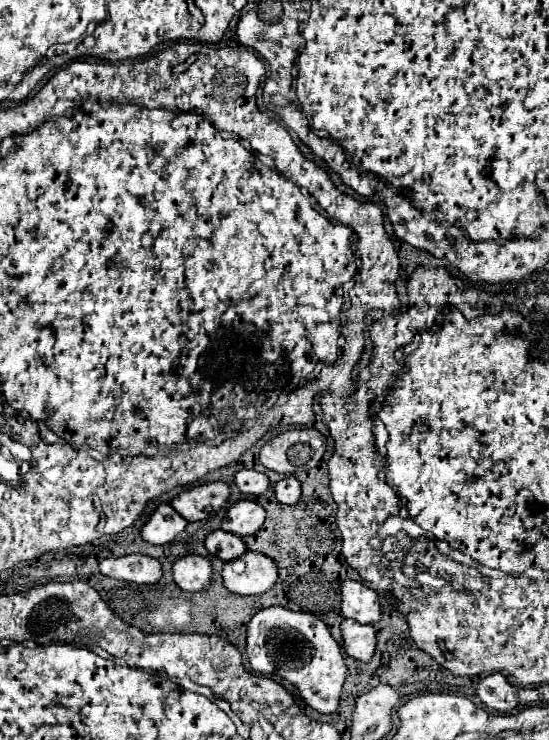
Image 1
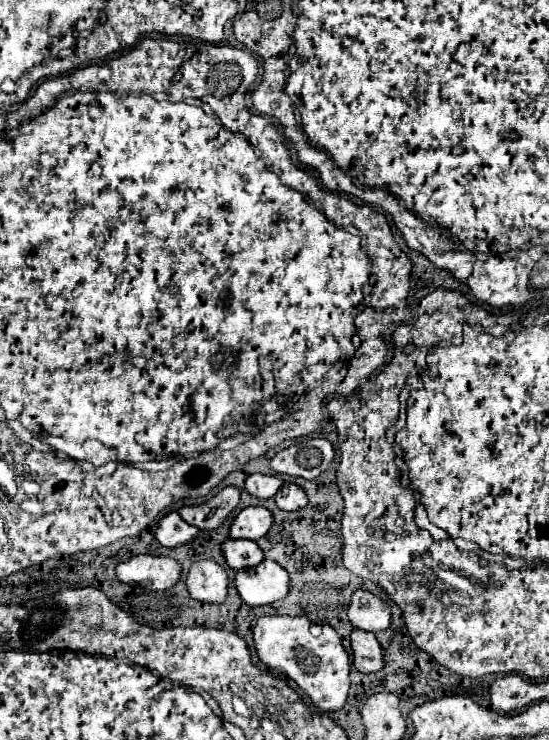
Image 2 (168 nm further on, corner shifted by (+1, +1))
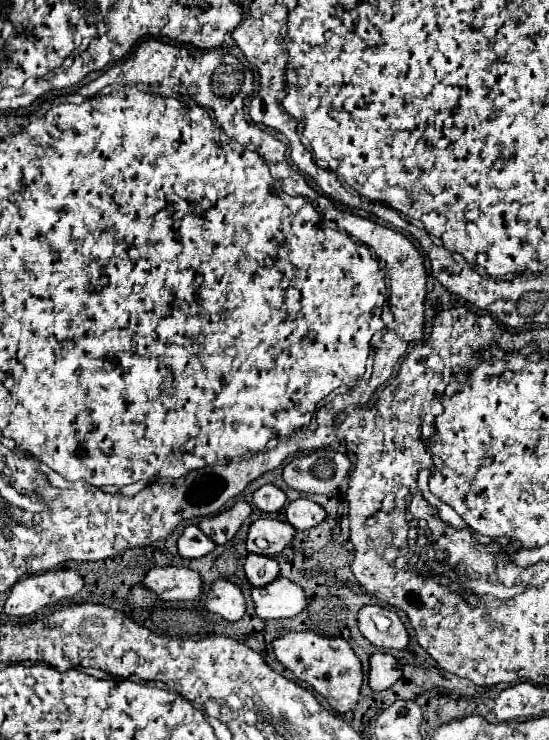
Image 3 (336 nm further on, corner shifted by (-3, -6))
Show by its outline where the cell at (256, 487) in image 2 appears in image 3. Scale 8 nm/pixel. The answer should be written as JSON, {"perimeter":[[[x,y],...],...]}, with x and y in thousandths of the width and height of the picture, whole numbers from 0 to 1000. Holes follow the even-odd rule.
{"perimeter":[[[485,654],[477,659],[470,659],[463,665],[463,681],[477,689],[477,692],[510,692],[514,684],[521,681],[521,668],[499,657],[499,654]]]}

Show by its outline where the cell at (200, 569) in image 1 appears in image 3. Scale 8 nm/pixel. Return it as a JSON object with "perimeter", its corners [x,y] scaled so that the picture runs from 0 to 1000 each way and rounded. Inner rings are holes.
{"perimeter":[[[393,784],[375,803],[375,822],[397,832],[404,832],[415,841],[430,841],[448,827],[448,814],[441,797],[415,786],[415,784]]]}

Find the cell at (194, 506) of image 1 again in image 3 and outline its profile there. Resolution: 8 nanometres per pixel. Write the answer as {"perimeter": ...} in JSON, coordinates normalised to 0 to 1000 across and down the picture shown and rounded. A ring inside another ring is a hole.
{"perimeter":[[[430,678],[423,686],[408,689],[397,697],[386,700],[372,700],[361,711],[379,719],[379,724],[393,732],[393,735],[412,735],[415,730],[423,730],[430,724],[430,719],[437,716],[441,705],[459,695],[455,681],[448,678]]]}

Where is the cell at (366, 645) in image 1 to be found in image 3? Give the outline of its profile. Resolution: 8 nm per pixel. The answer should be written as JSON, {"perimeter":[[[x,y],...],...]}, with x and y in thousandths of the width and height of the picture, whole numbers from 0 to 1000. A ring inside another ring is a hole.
{"perimeter":[[[685,881],[674,889],[674,916],[670,924],[678,932],[707,932],[732,916],[729,895],[703,881]]]}

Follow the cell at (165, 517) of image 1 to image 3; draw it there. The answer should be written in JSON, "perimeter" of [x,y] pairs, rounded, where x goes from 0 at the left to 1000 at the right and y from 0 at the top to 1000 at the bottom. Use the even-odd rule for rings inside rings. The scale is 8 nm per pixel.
{"perimeter":[[[339,711],[324,730],[324,749],[332,754],[368,754],[383,749],[393,741],[393,735],[361,714],[361,711]]]}

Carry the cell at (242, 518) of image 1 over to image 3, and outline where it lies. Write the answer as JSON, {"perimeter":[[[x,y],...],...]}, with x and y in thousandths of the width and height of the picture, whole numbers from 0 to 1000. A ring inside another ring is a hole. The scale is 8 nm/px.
{"perimeter":[[[474,700],[474,703],[459,705],[459,711],[455,711],[448,738],[452,738],[452,746],[459,746],[459,749],[481,749],[481,751],[495,751],[499,754],[517,741],[528,738],[536,722],[539,722],[539,716],[525,705],[495,703],[495,700]],[[470,727],[485,727],[492,732],[492,741],[485,741],[485,743],[470,741],[466,738]]]}

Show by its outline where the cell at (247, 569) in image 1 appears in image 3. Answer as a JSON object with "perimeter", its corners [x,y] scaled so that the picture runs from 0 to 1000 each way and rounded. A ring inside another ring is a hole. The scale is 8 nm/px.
{"perimeter":[[[517,778],[499,784],[499,789],[459,795],[459,811],[466,816],[466,830],[481,838],[536,835],[557,822],[554,797]]]}

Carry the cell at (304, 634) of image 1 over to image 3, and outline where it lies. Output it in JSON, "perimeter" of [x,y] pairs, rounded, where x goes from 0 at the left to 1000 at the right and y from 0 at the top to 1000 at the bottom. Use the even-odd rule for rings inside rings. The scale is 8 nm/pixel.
{"perimeter":[[[525,854],[521,859],[503,862],[495,870],[503,889],[539,916],[546,916],[579,938],[587,938],[612,962],[627,965],[648,954],[656,943],[663,911],[659,911],[656,889],[645,884],[645,878],[627,862],[594,862],[572,854]]]}

